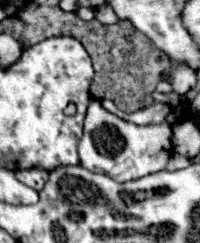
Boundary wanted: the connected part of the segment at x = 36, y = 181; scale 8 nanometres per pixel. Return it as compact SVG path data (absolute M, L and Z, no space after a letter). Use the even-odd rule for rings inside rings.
M32 167L32 169L24 169L24 171L16 171L16 179L22 181L24 185L28 185L28 187L40 191L44 187L46 179L48 179L48 171Z

